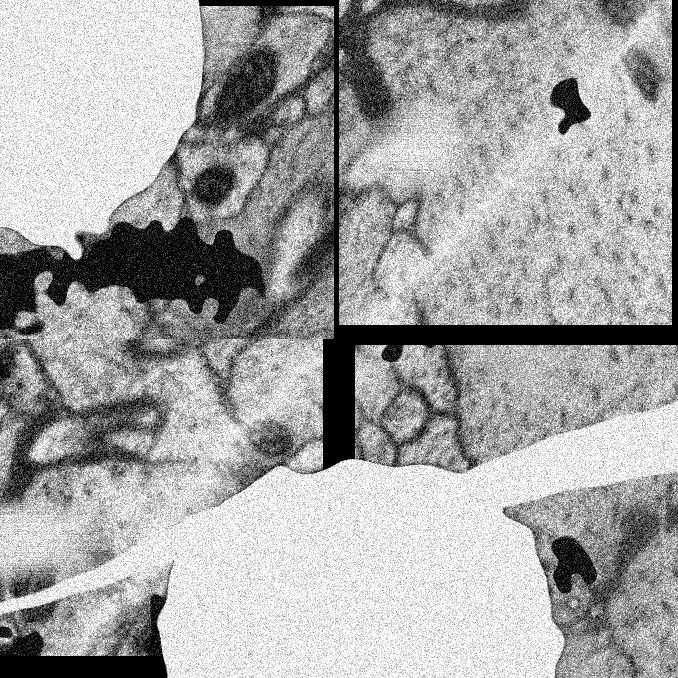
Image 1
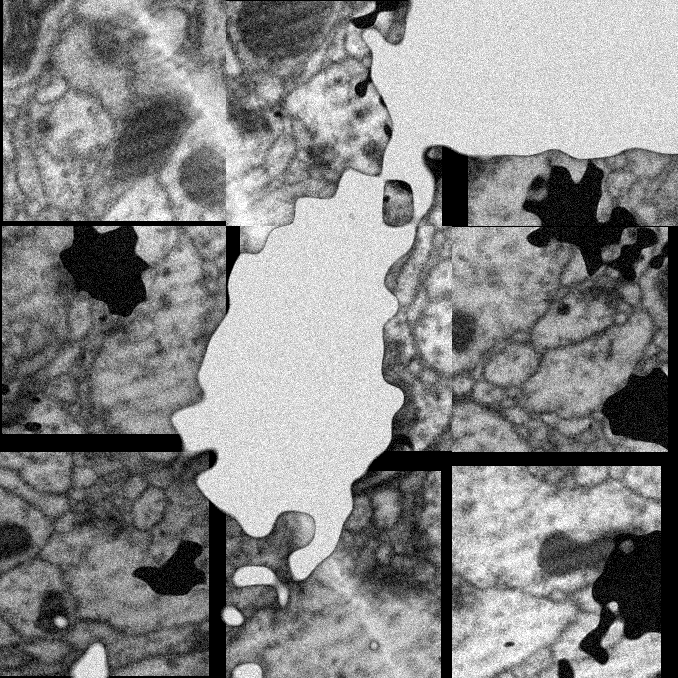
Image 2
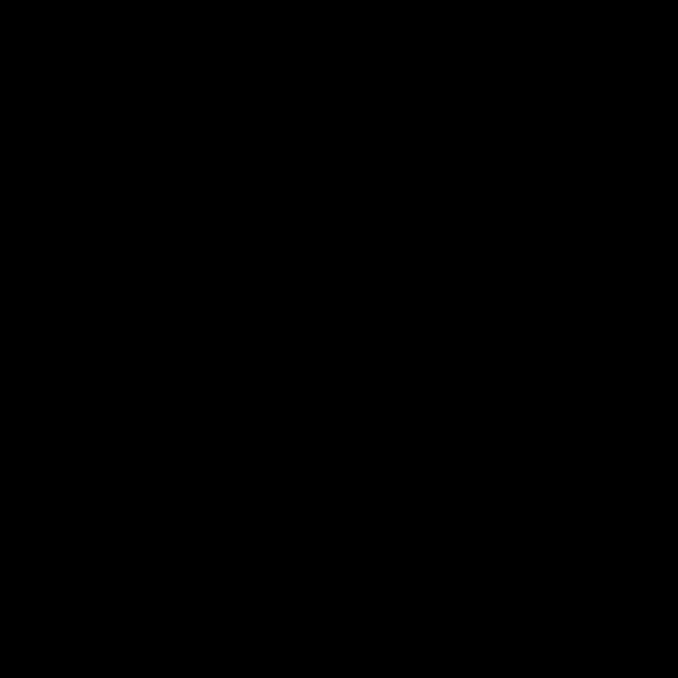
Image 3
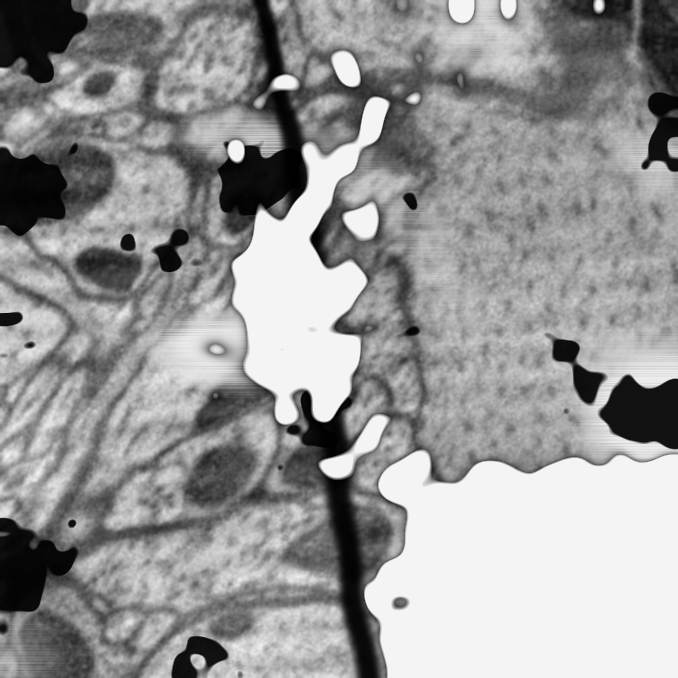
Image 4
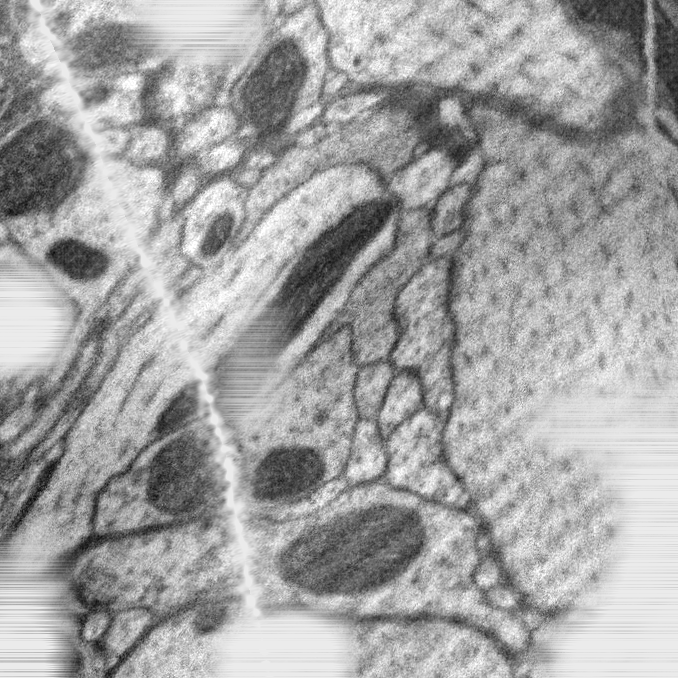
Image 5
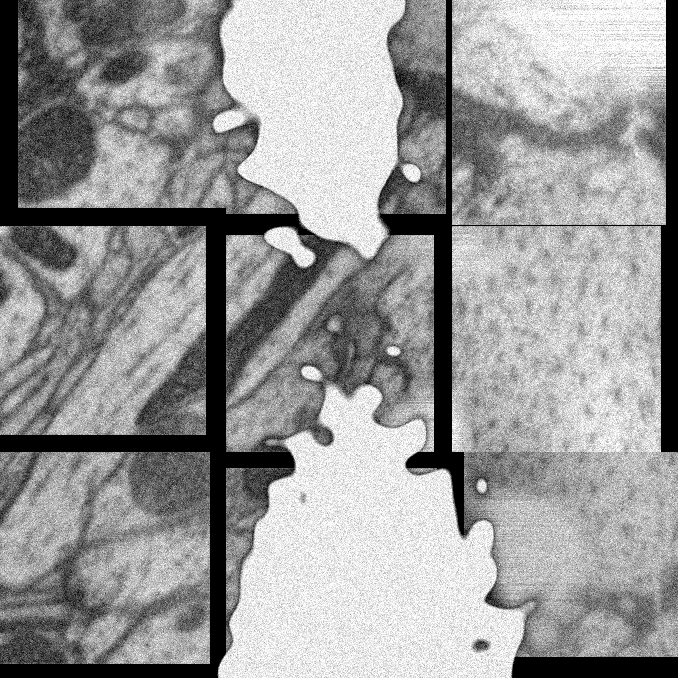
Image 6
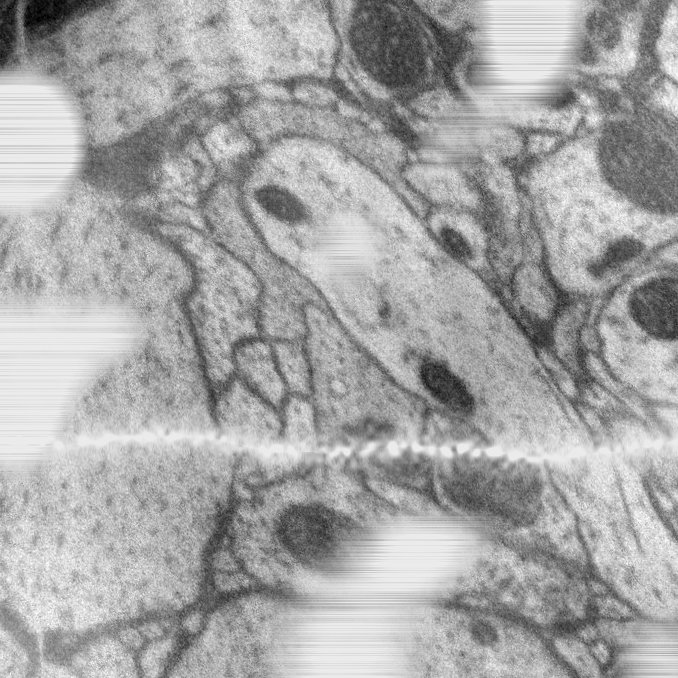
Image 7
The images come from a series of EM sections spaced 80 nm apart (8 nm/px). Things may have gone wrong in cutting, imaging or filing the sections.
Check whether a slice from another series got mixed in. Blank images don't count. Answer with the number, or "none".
2

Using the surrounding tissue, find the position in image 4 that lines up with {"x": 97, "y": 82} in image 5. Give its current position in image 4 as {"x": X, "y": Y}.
{"x": 113, "y": 70}

